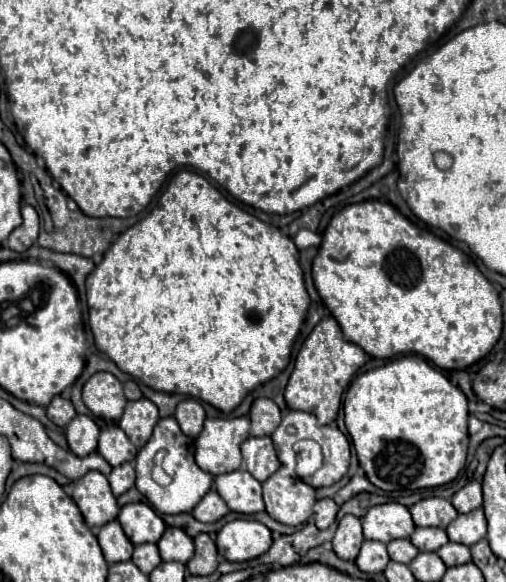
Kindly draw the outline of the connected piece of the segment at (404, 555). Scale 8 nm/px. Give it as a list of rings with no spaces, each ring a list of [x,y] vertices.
[[[409,539],[389,541],[387,551],[389,551],[389,557],[399,563],[411,563],[415,559],[415,555],[419,553],[419,549],[415,549],[415,545]]]

